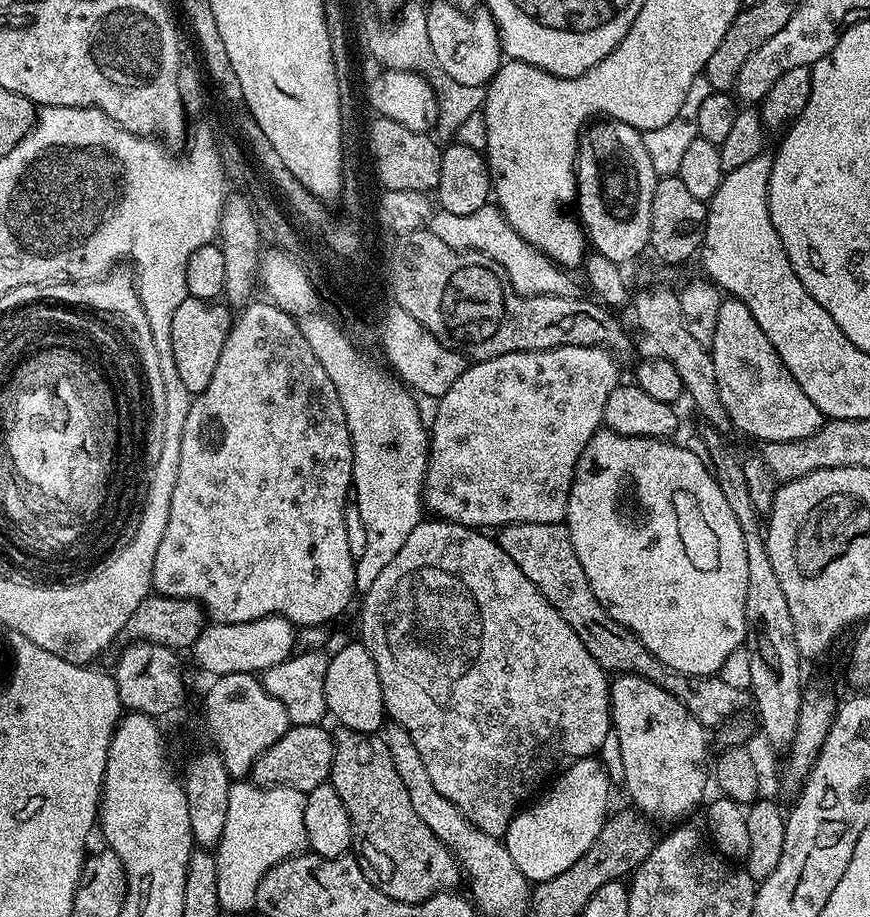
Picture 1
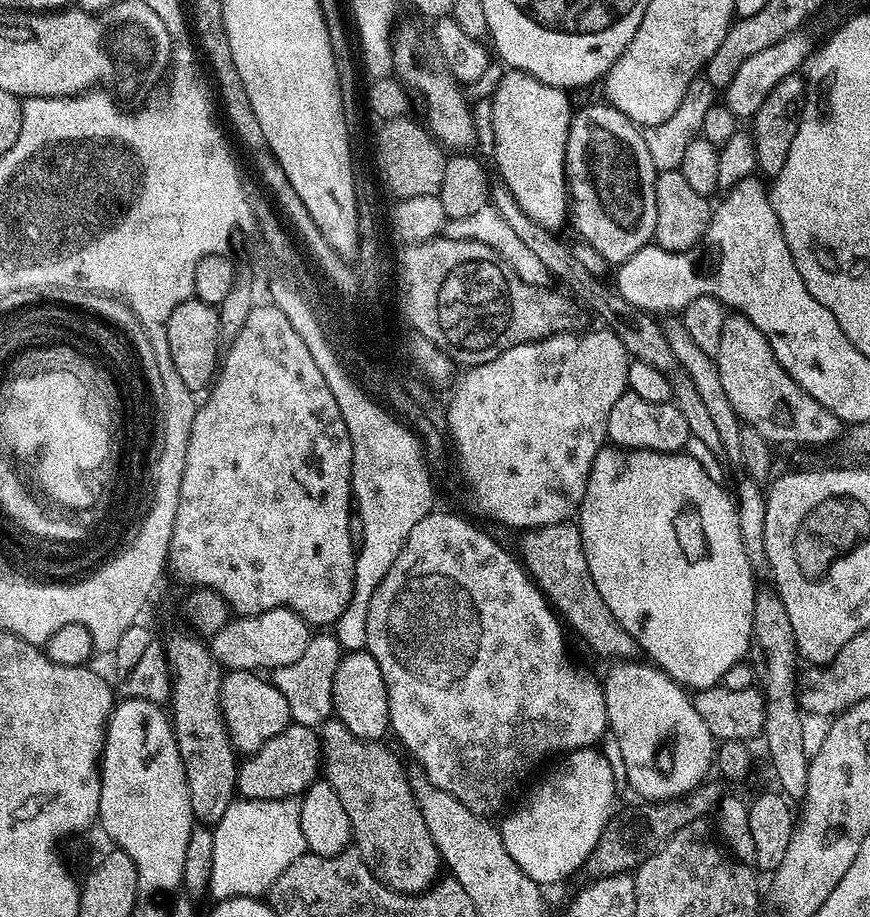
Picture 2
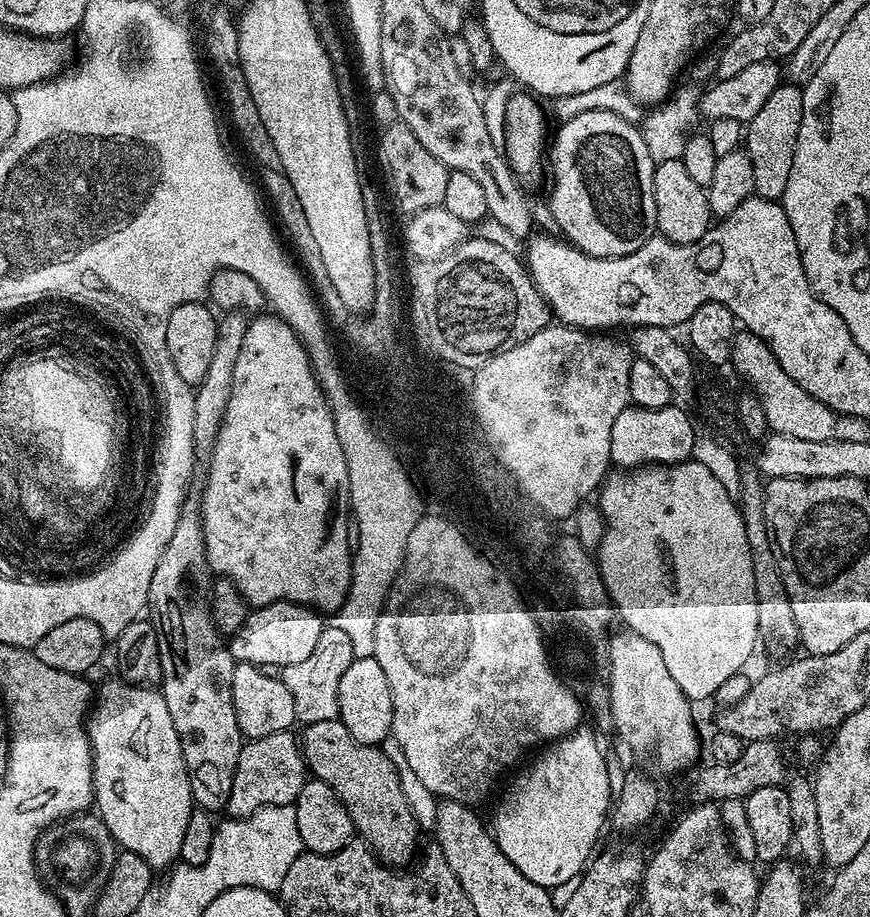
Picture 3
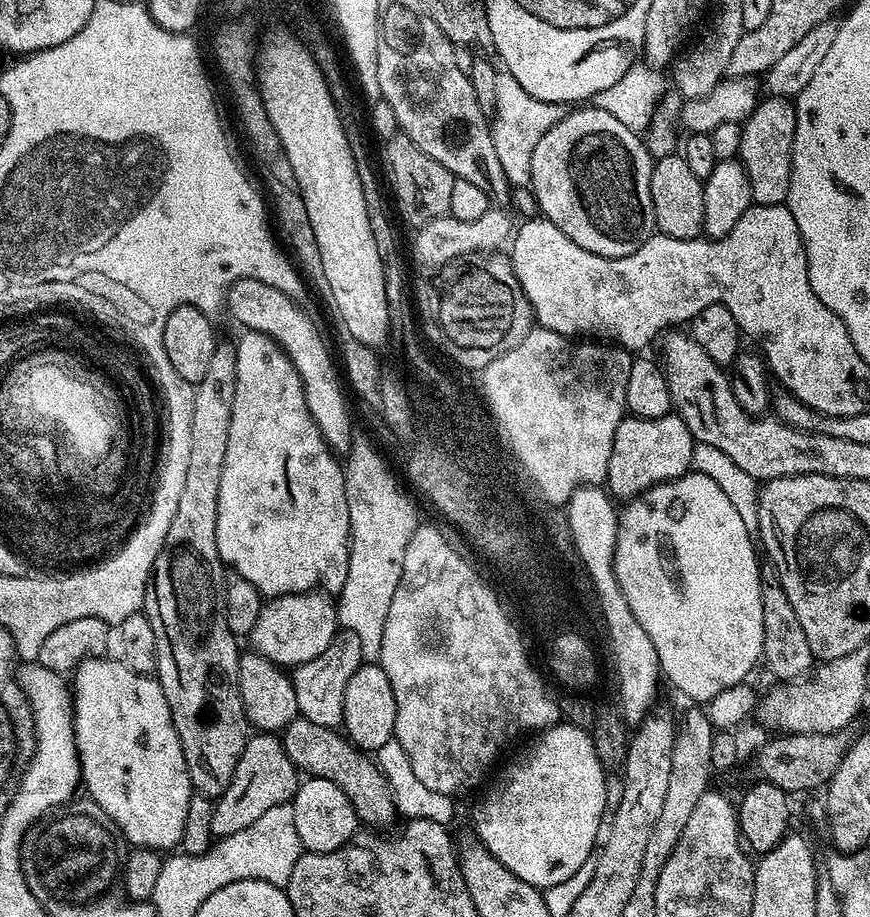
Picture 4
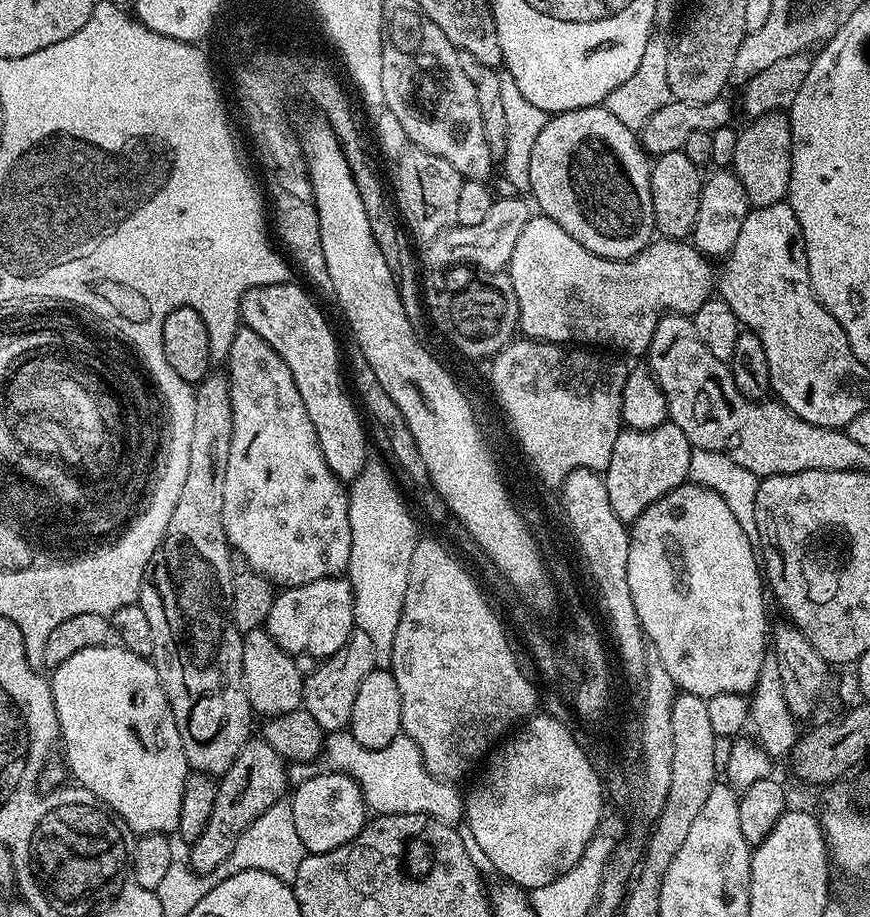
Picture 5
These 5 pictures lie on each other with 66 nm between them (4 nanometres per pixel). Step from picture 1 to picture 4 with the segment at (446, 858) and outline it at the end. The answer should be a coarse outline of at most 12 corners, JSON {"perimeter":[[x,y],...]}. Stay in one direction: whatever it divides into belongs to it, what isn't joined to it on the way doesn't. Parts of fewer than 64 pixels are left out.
{"perimeter":[[297,718],[285,754],[342,786],[357,821],[398,820],[392,788],[343,731]]}

